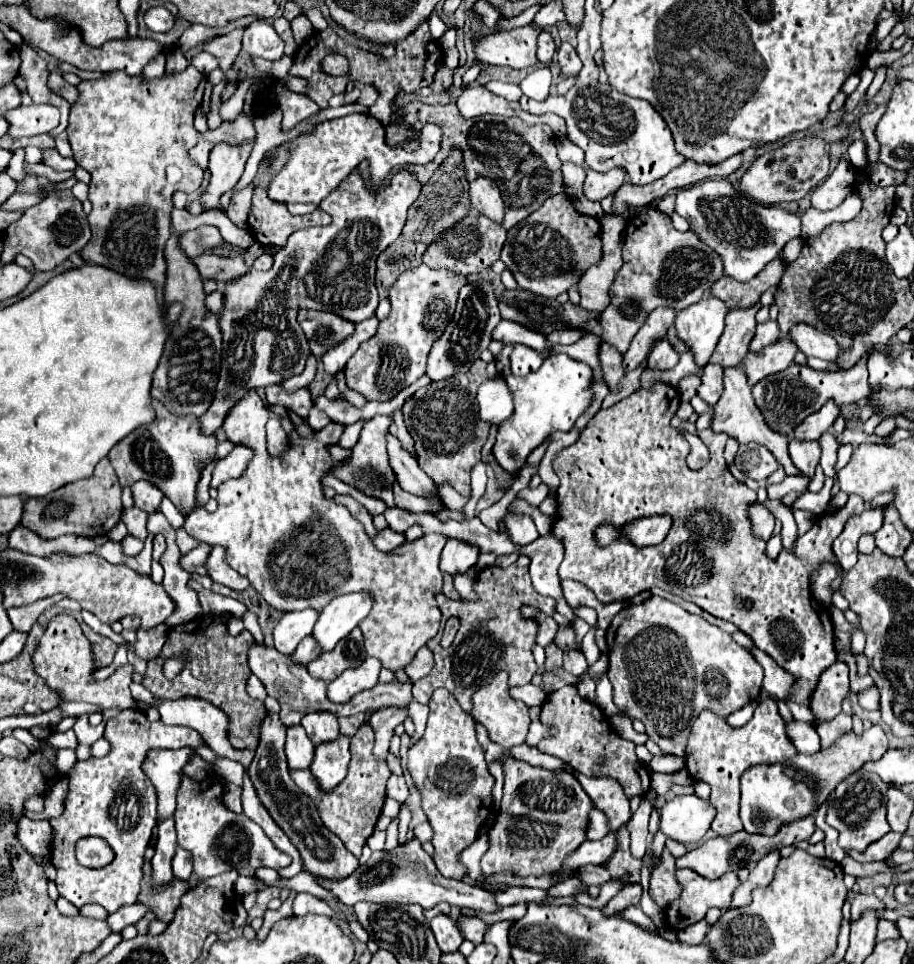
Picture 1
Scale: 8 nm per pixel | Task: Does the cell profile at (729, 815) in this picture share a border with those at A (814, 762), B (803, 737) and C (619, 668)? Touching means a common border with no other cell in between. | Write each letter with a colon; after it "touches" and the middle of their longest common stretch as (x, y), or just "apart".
A: touches (740, 783)
B: touches (789, 738)
C: touches (694, 721)

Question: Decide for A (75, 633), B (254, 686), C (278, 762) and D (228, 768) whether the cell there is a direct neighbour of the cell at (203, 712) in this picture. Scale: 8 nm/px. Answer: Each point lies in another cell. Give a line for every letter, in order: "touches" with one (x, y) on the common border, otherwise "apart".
A: touches (132, 695)
B: apart
C: touches (251, 760)
D: touches (233, 760)

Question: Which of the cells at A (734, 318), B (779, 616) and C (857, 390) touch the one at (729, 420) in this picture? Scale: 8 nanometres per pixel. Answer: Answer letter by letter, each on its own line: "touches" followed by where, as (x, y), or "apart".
A: touches (731, 366)
B: touches (718, 432)
C: touches (764, 417)

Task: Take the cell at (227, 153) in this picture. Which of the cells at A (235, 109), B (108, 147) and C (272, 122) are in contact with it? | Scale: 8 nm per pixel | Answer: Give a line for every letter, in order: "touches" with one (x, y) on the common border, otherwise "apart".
A: apart
B: touches (233, 145)
C: touches (244, 166)

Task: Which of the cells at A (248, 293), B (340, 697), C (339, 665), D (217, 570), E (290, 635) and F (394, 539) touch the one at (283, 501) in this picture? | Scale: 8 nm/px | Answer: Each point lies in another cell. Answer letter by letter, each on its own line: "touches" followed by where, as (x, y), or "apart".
A: touches (234, 405)
B: touches (377, 659)
C: touches (363, 641)
D: touches (229, 565)
E: touches (302, 609)
F: touches (384, 551)

